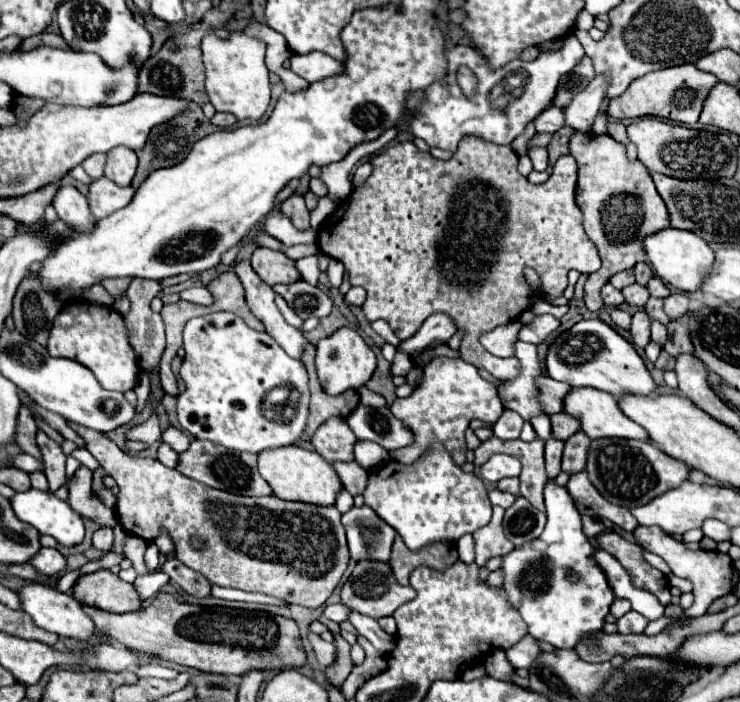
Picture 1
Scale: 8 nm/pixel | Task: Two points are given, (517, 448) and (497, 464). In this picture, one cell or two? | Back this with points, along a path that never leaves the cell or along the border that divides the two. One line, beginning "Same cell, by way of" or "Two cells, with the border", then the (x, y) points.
Two cells, with the border (480, 468), (492, 455), (503, 453), (516, 457), (521, 463), (521, 473), (519, 476)

